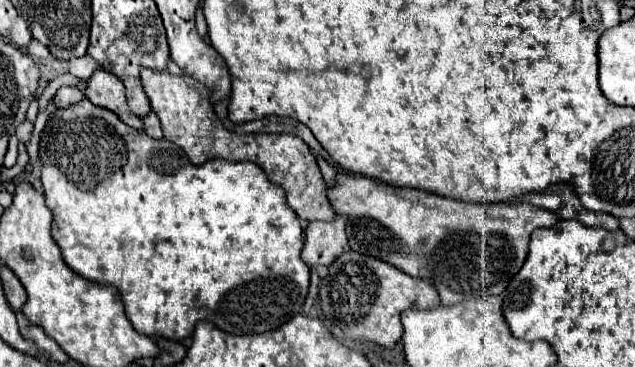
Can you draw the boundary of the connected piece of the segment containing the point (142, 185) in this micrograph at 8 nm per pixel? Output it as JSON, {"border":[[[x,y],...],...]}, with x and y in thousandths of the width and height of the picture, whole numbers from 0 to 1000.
{"border":[[[131,270],[118,286],[102,297],[90,297],[87,313],[74,330],[65,384],[61,384],[61,433],[65,433],[65,493],[71,510],[71,548],[83,580],[83,651],[96,678],[99,711],[131,760],[156,771],[156,777],[181,777],[197,826],[197,853],[213,902],[222,913],[260,918],[276,929],[291,924],[304,907],[307,880],[317,869],[335,875],[345,896],[367,907],[367,913],[389,913],[389,907],[417,907],[436,896],[461,858],[468,858],[477,837],[487,782],[487,728],[474,711],[477,678],[477,624],[471,613],[468,580],[452,559],[449,520],[436,504],[427,504],[417,482],[414,460],[402,444],[364,444],[364,439],[326,439],[320,450],[304,450],[288,406],[276,390],[257,379],[238,379],[228,357],[216,357],[197,341],[178,302],[159,297],[146,286],[140,270]]]}

